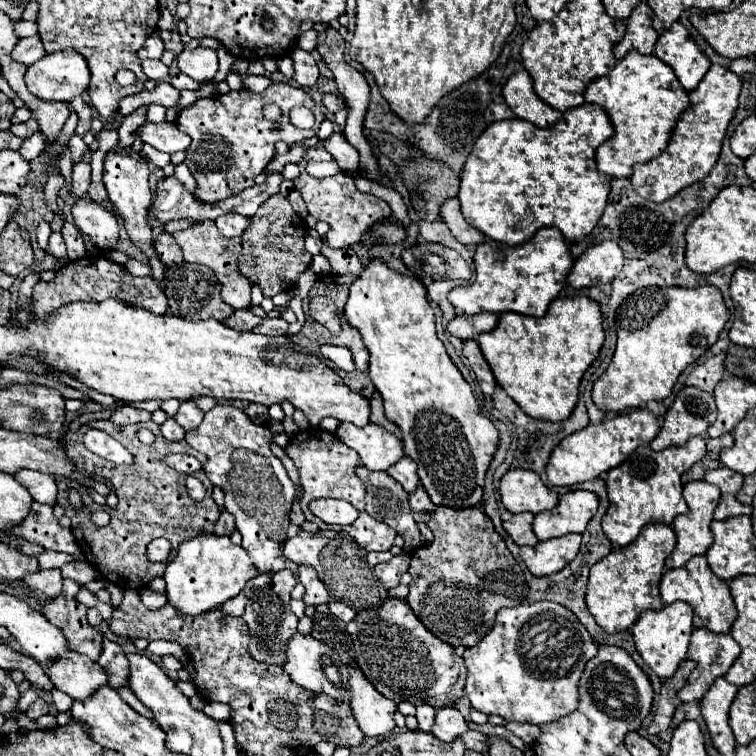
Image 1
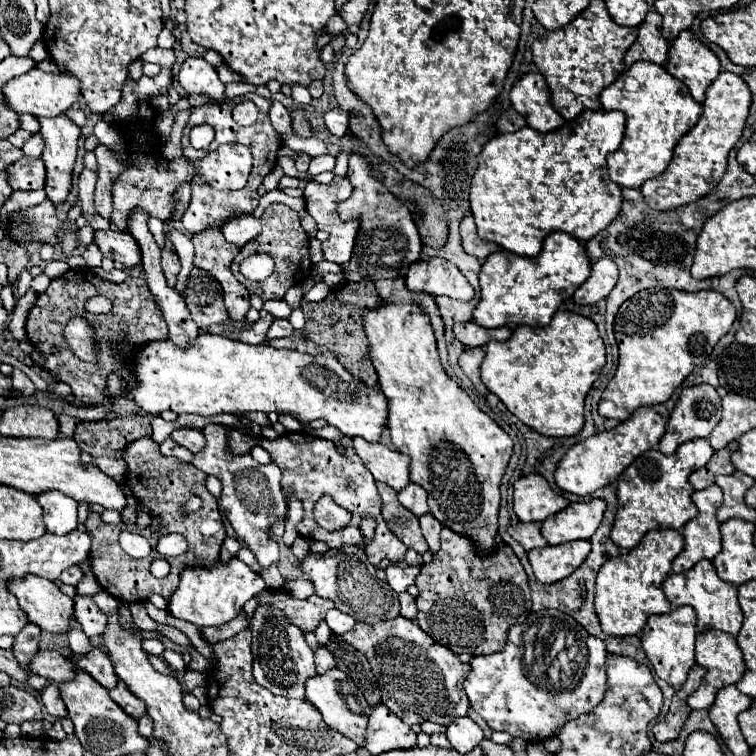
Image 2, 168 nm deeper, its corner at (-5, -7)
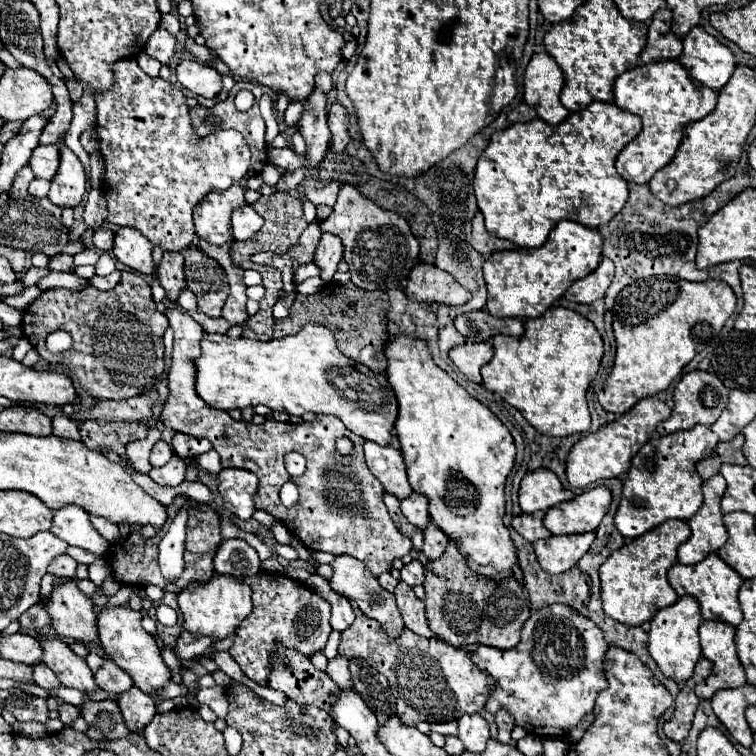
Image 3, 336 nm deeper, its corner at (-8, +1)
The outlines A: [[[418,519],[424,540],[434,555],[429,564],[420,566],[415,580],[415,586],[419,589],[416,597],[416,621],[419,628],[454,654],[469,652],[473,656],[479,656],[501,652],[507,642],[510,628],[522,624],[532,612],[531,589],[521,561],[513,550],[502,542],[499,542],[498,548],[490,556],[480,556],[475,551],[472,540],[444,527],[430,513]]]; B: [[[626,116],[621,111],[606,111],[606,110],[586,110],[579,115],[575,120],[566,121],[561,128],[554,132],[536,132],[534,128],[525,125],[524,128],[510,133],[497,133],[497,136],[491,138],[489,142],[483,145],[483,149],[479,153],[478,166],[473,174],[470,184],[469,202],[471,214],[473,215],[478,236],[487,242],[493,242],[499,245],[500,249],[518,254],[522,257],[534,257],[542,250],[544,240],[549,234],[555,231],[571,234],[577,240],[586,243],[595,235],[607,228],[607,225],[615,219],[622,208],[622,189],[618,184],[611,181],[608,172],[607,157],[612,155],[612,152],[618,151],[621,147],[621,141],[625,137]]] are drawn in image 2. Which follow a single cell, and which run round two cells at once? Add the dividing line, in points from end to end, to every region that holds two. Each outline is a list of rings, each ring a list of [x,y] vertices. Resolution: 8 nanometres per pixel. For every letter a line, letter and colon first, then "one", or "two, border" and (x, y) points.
A: two, border (443, 526), (439, 534), (439, 549), (433, 554)
B: one

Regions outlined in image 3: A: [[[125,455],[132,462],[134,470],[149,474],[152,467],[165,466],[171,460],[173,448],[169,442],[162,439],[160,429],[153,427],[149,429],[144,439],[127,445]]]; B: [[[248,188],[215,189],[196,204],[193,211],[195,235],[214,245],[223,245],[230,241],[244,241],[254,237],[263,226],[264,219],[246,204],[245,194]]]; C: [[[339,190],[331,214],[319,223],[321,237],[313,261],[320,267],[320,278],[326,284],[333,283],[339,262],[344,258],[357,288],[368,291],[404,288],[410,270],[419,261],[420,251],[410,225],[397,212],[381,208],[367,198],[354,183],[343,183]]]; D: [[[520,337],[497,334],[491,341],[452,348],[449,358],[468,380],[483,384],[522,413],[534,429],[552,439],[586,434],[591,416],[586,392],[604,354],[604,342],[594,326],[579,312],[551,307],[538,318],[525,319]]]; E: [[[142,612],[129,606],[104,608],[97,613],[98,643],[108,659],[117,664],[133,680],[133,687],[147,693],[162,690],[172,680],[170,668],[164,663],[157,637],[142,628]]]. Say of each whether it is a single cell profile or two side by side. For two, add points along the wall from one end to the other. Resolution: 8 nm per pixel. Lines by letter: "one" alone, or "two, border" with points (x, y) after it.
A: two, border (161, 439), (151, 447), (148, 462), (152, 466)
B: two, border (246, 205), (239, 206), (230, 215), (230, 229), (233, 240)
C: two, border (321, 231), (331, 232), (341, 240), (343, 257)
D: two, border (491, 341), (491, 357), (480, 369), (482, 383)
E: one

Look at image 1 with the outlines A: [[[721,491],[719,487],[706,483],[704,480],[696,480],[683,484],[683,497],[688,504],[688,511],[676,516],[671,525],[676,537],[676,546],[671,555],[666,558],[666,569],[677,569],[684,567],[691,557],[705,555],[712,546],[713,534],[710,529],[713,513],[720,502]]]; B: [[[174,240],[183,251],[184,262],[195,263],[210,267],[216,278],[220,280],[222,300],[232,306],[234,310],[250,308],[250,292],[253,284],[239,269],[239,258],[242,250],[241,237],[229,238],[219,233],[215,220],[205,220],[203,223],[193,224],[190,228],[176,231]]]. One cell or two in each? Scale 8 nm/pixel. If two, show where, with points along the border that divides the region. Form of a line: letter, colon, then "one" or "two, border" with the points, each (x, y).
A: one
B: one

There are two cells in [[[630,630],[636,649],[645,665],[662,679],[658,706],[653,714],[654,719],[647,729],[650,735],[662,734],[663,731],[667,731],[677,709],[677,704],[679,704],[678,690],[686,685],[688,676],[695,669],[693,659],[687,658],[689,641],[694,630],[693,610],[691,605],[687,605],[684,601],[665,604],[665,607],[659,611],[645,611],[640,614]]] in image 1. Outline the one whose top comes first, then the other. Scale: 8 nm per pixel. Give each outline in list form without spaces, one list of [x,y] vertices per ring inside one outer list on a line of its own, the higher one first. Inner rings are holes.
[[[684,601],[665,604],[659,611],[645,611],[640,614],[630,630],[645,665],[660,679],[669,679],[681,661],[687,659],[689,641],[694,630],[693,610]]]
[[[684,659],[672,677],[662,680],[658,706],[653,714],[654,719],[652,719],[652,723],[647,729],[650,735],[658,735],[662,734],[663,731],[667,731],[677,709],[677,704],[679,704],[679,700],[677,700],[678,690],[686,685],[688,676],[690,676],[693,669],[695,669],[693,659]]]

